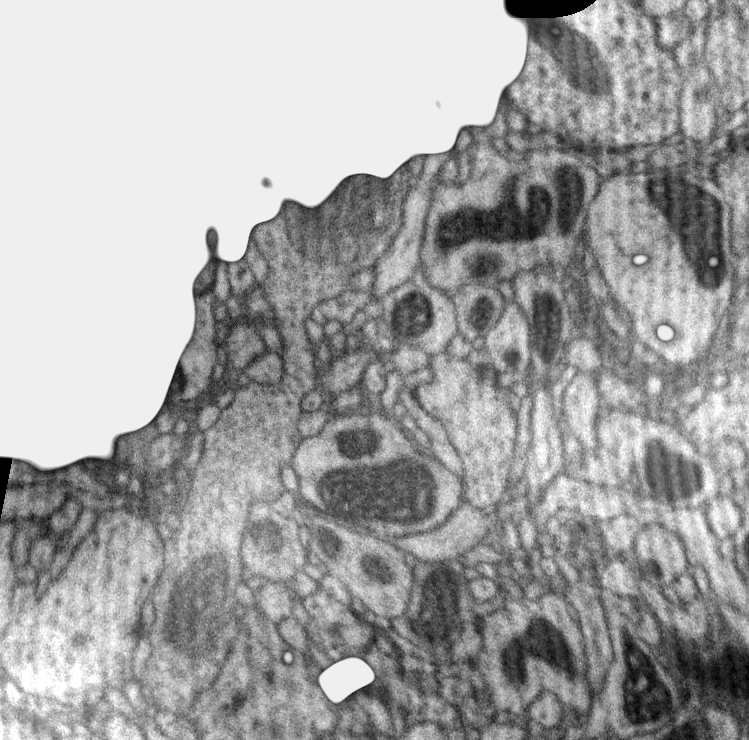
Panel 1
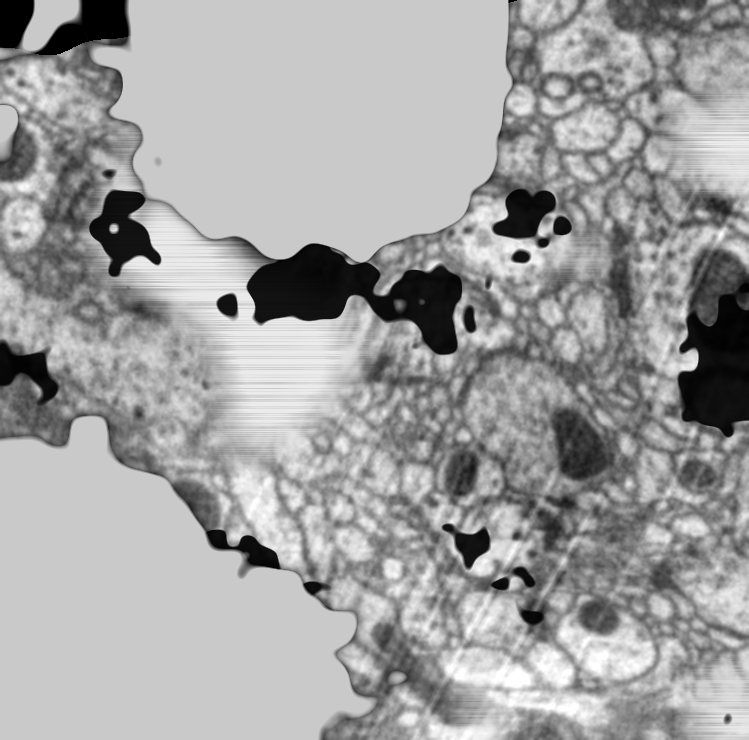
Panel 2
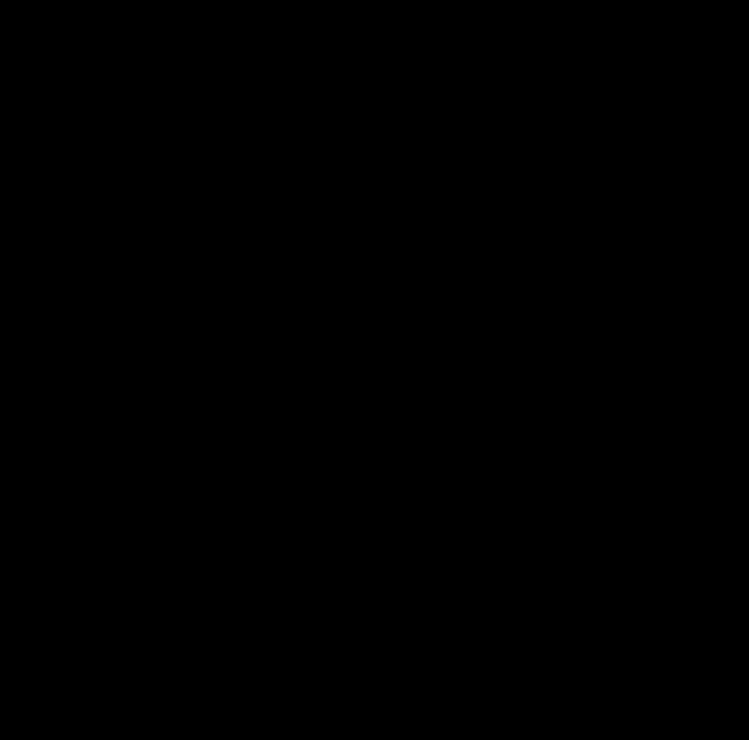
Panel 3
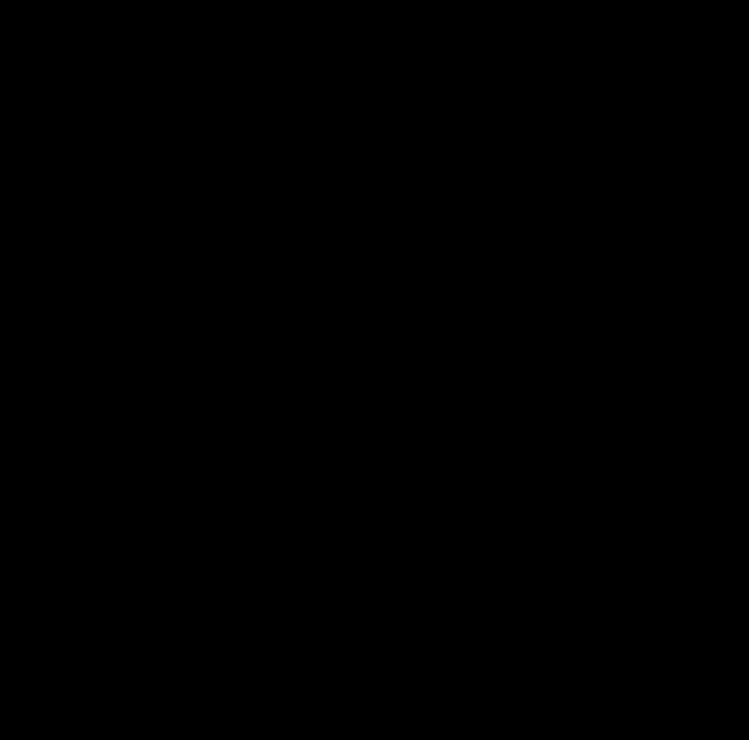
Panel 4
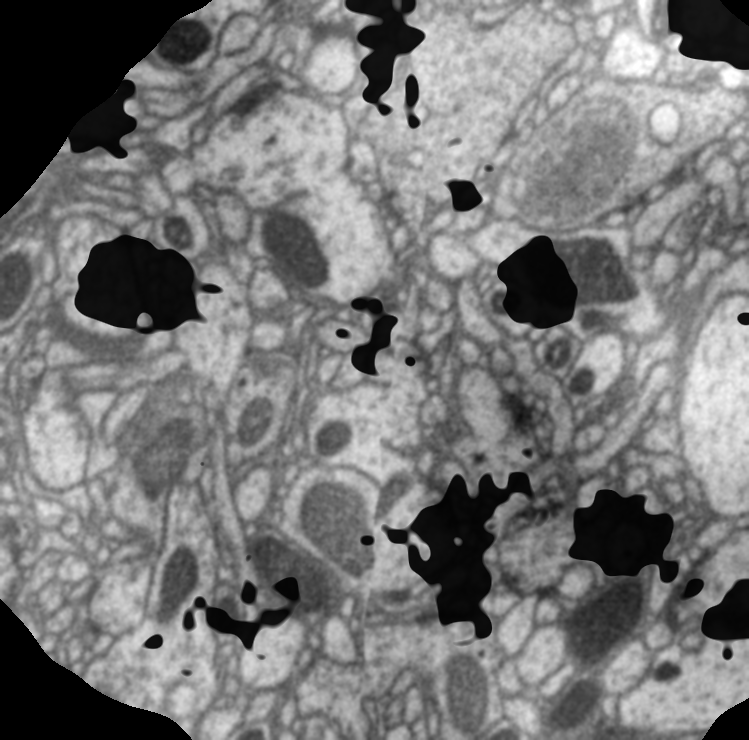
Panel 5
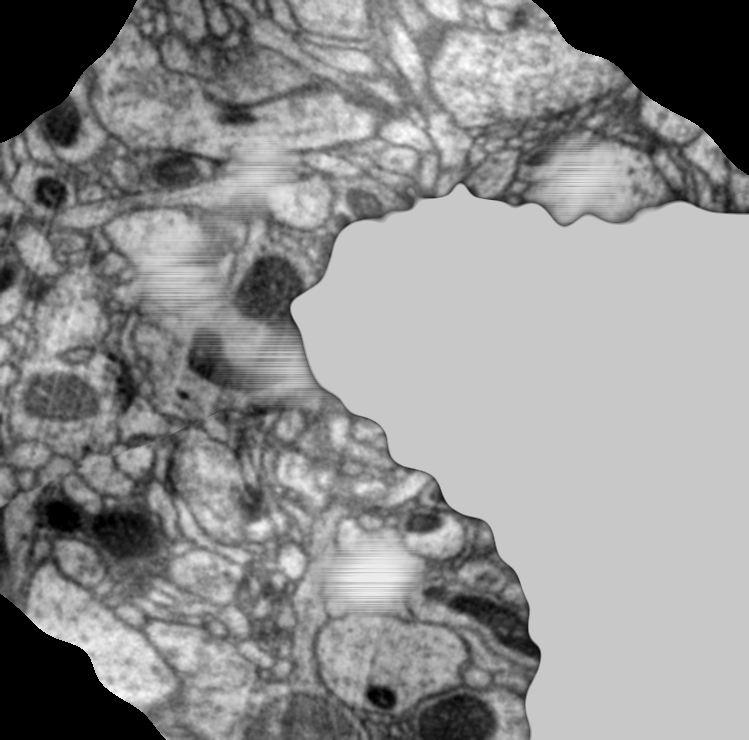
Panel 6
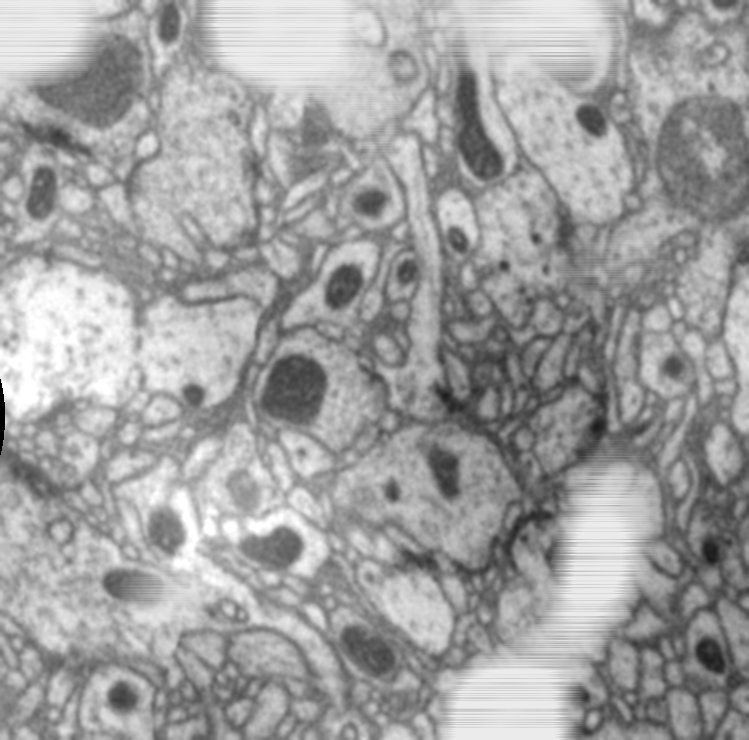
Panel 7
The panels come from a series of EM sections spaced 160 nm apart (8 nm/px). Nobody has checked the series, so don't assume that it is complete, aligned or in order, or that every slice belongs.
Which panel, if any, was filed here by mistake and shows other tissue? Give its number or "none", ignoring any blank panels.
2

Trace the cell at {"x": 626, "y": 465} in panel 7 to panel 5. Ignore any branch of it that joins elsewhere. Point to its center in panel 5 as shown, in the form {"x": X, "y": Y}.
{"x": 516, "y": 627}

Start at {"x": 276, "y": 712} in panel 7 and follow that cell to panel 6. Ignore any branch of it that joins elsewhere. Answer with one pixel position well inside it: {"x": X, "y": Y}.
{"x": 187, "y": 20}

